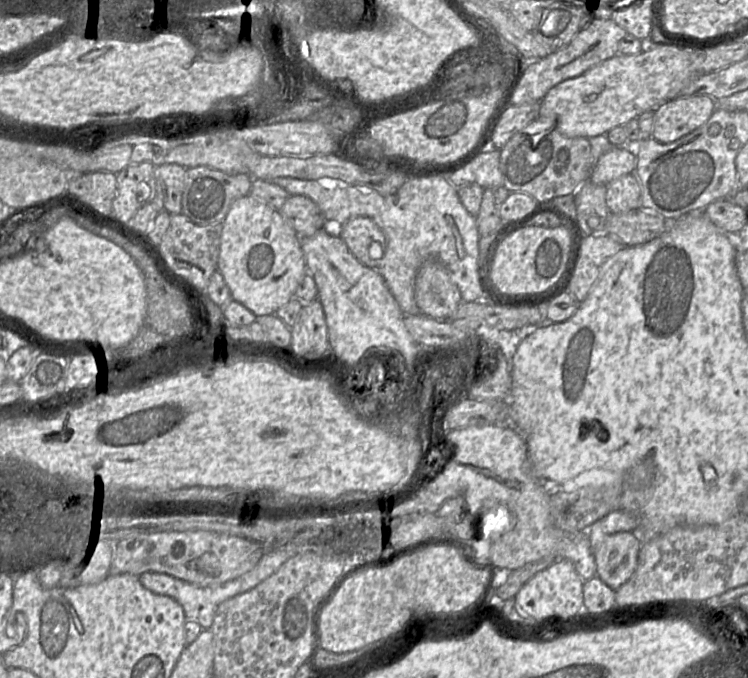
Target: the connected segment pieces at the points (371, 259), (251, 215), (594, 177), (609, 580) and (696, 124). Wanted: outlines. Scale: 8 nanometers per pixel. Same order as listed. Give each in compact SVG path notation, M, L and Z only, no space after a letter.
M354 217L337 229L339 236L358 261L369 268L380 265L386 253L386 239L371 218Z
M249 194L232 203L222 223L217 270L230 289L231 300L241 303L257 317L275 314L295 297L296 289L307 273L301 237L278 210Z
M613 147L596 161L589 180L594 184L608 185L622 175L634 173L636 165L636 156L620 147Z
M637 531L618 532L607 536L599 549L594 550L596 576L613 591L618 590L635 572L641 546L642 538Z
M707 95L678 96L656 107L652 138L668 144L704 125L716 110L716 101Z

